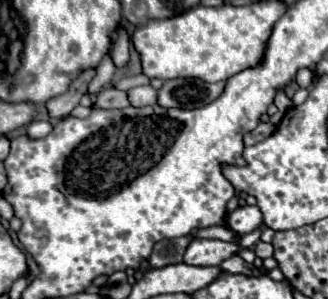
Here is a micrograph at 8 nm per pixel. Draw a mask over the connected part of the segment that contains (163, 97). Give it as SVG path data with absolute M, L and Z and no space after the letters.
M170 79L158 89L158 105L196 109L212 103L224 91L224 81L206 83L202 79Z

